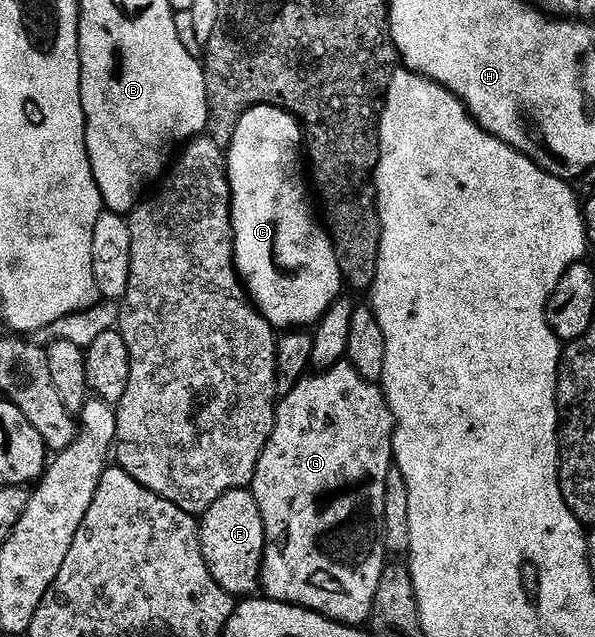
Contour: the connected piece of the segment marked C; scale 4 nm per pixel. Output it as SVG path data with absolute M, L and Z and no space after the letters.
M259 104L258 106L248 108L244 111L244 113L242 114L242 118L238 122L238 130L234 130L234 138L232 139L232 145L230 145L230 147L226 150L226 159L228 162L228 181L230 182L230 190L232 191L232 237L234 238L236 270L237 272L239 272L240 279L252 303L255 304L256 309L259 310L262 313L262 315L264 315L264 317L270 321L273 328L277 330L304 330L307 329L309 326L315 326L316 323L324 317L324 315L326 314L326 310L334 303L334 301L340 299L342 295L342 289L345 287L344 279L342 278L342 274L340 273L340 267L338 266L338 258L336 257L336 251L334 250L334 246L332 245L332 237L329 236L327 227L325 227L325 225L321 223L321 221L318 219L317 213L316 216L314 213L312 213L312 204L310 201L308 201L308 192L310 196L310 188L309 185L306 183L306 164L305 161L302 159L302 153L305 151L305 148L306 145L304 142L304 129L300 121L297 120L296 117L292 116L284 108L276 108L272 104Z

